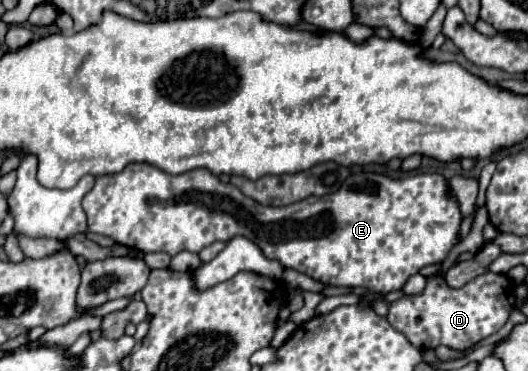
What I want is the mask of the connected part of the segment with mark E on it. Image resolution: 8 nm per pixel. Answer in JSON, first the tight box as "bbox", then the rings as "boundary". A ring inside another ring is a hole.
{"bbox":[82,164,462,294],"boundary":[[[128,164],[122,172],[116,172],[116,174],[108,174],[108,176],[98,176],[96,178],[96,184],[94,188],[84,196],[82,200],[82,208],[88,216],[88,230],[90,232],[96,232],[96,234],[104,234],[104,236],[110,236],[114,242],[118,244],[124,244],[128,248],[136,248],[140,252],[166,252],[170,256],[182,252],[182,250],[188,250],[188,252],[200,252],[202,248],[222,240],[230,240],[238,234],[244,234],[246,238],[254,240],[262,252],[266,254],[266,258],[272,258],[272,260],[278,260],[282,266],[286,268],[292,268],[292,270],[298,270],[302,274],[308,274],[310,278],[326,284],[326,286],[336,286],[336,288],[366,288],[370,292],[376,292],[376,294],[388,294],[388,292],[394,292],[394,290],[402,290],[406,280],[414,274],[418,274],[424,266],[430,266],[430,264],[440,264],[448,252],[458,244],[458,234],[460,234],[460,222],[462,222],[462,214],[460,214],[460,208],[458,208],[458,202],[454,200],[454,196],[450,196],[450,186],[448,186],[448,180],[442,176],[442,174],[436,174],[436,172],[424,172],[424,174],[414,174],[414,176],[408,176],[408,178],[390,178],[390,176],[384,176],[384,174],[376,174],[376,172],[352,172],[344,182],[342,182],[342,188],[338,188],[336,192],[328,194],[326,196],[308,196],[300,202],[294,202],[290,206],[282,206],[282,208],[274,208],[274,206],[262,206],[258,202],[254,202],[252,198],[244,196],[236,186],[232,184],[222,184],[218,180],[218,176],[210,174],[208,170],[192,170],[192,172],[186,172],[186,174],[178,174],[178,176],[172,176],[156,166],[150,166],[150,164]]]}

